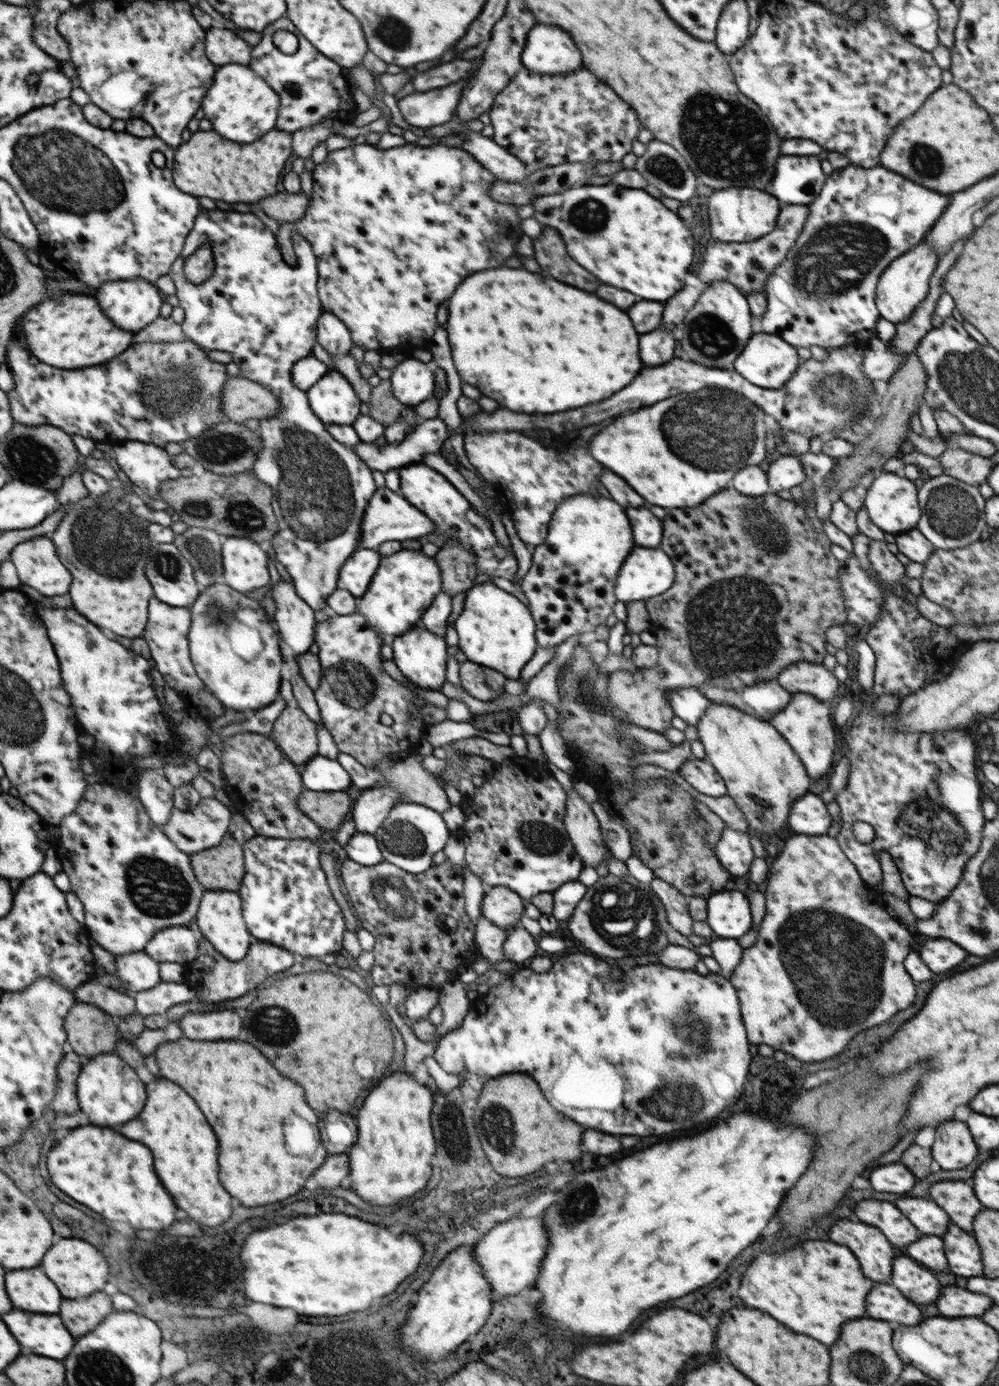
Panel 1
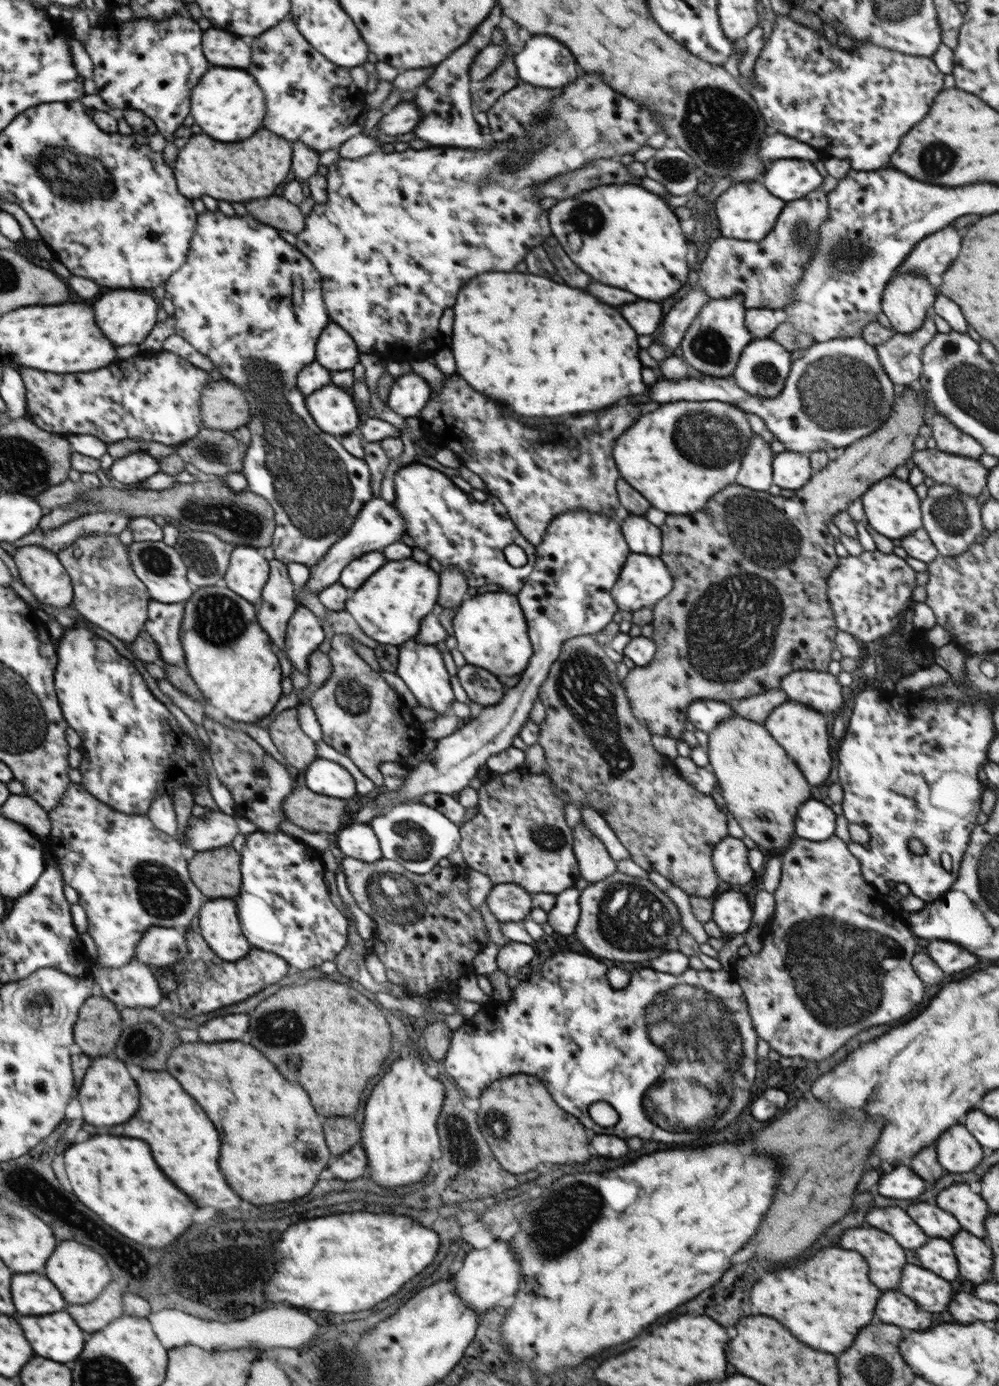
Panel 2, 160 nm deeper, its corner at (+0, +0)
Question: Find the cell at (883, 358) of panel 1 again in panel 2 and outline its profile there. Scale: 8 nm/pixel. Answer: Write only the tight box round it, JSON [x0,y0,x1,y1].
[875,313,937,387]

